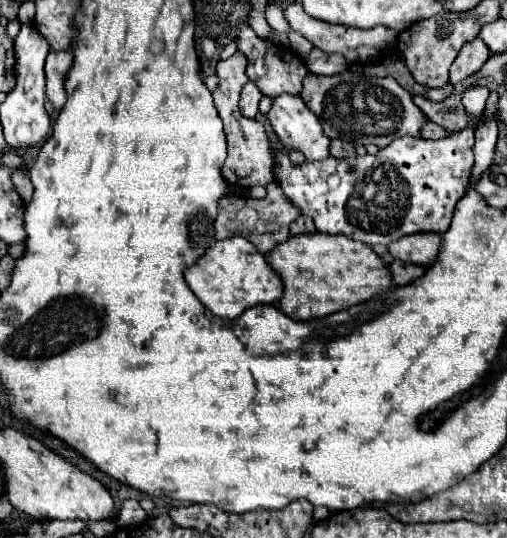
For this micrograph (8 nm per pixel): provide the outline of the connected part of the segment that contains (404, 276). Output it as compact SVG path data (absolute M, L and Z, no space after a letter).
M394 260L394 262L390 264L390 272L392 272L394 284L404 286L404 284L410 284L412 280L420 278L420 276L424 274L424 266L414 266L414 264L410 264L410 262Z

